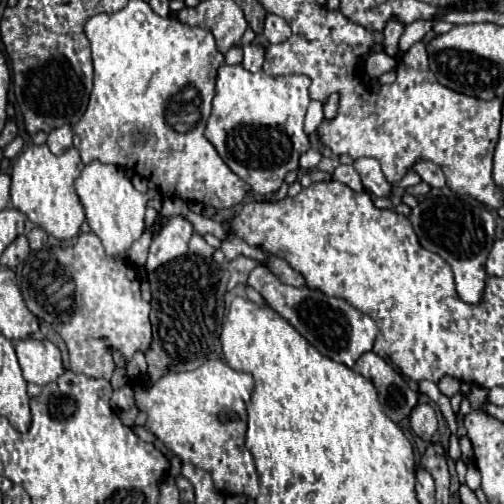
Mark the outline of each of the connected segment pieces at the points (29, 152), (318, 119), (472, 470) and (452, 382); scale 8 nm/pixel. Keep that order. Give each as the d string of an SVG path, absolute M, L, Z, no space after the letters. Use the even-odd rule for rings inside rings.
M27 146L15 160L11 172L11 204L23 212L35 226L41 226L47 234L57 240L71 240L79 234L85 222L85 210L73 188L75 180L83 170L83 162L75 148L65 150L61 156L51 154L51 150L41 146Z
M311 100L305 116L305 132L313 134L321 122L323 122L323 104L319 100Z
M467 466L467 476L465 476L465 482L471 490L479 490L481 488L481 474L477 472L475 466Z
M445 376L445 378L441 378L441 382L439 382L437 386L439 386L441 394L445 394L447 398L453 398L453 396L459 392L459 388L461 388L461 382L459 382L459 380L455 380L455 378L449 378L449 376Z

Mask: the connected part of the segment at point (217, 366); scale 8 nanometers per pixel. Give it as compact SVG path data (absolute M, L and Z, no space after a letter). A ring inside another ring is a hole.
M209 360L197 370L191 372L169 372L157 380L157 384L141 388L135 384L135 404L147 414L145 428L155 434L181 462L189 462L207 470L213 476L215 488L223 494L243 494L257 498L259 494L259 476L251 452L245 448L247 432L247 400L255 388L253 376L235 372L223 360Z

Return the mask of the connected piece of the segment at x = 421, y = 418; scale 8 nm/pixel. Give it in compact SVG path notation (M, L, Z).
M429 404L415 406L413 412L411 412L411 428L413 428L413 432L419 438L423 438L425 442L429 442L433 438L433 434L437 432L435 410Z

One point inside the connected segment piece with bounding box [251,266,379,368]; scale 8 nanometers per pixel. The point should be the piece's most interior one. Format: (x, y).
(335, 328)

